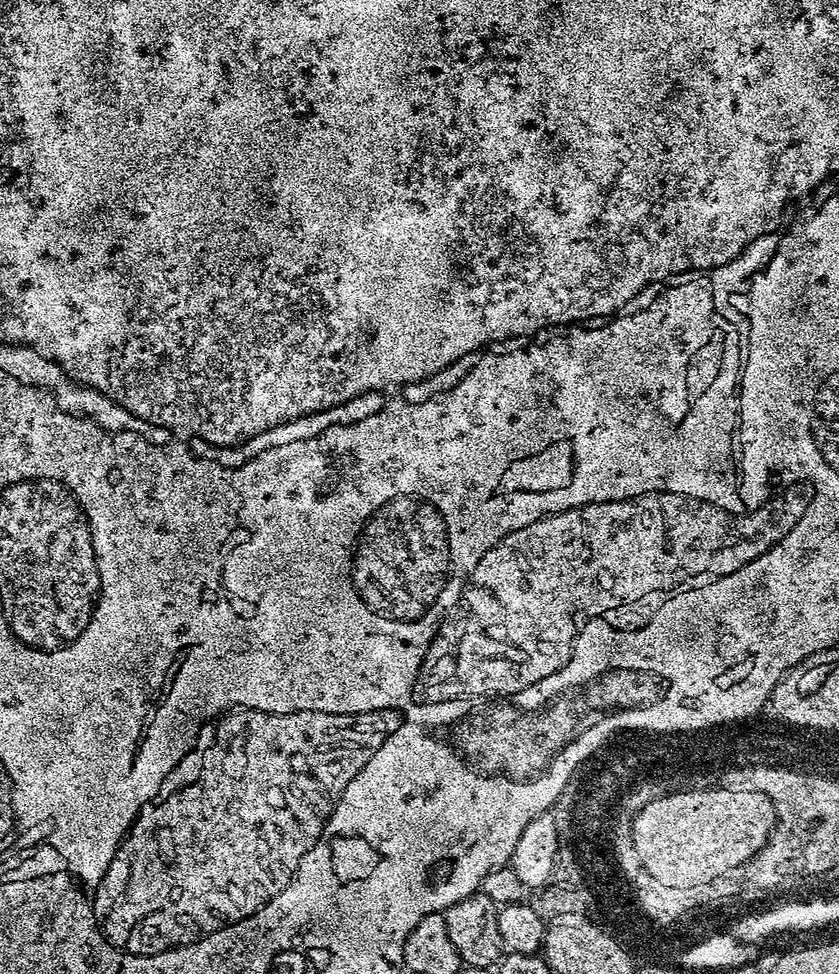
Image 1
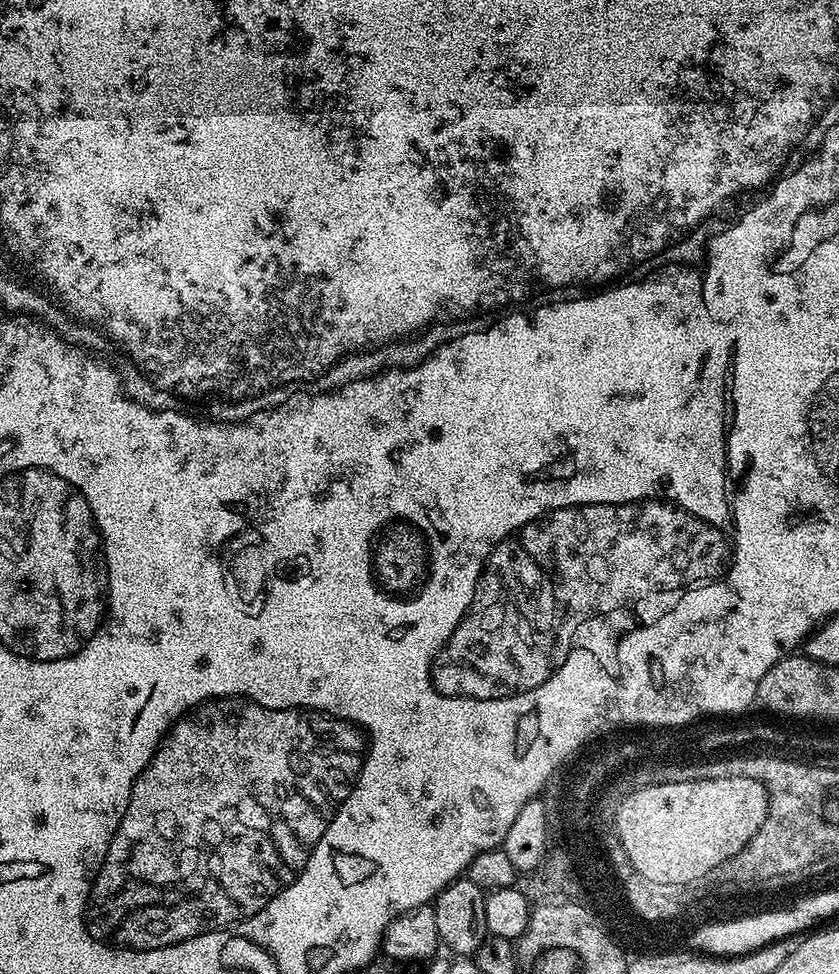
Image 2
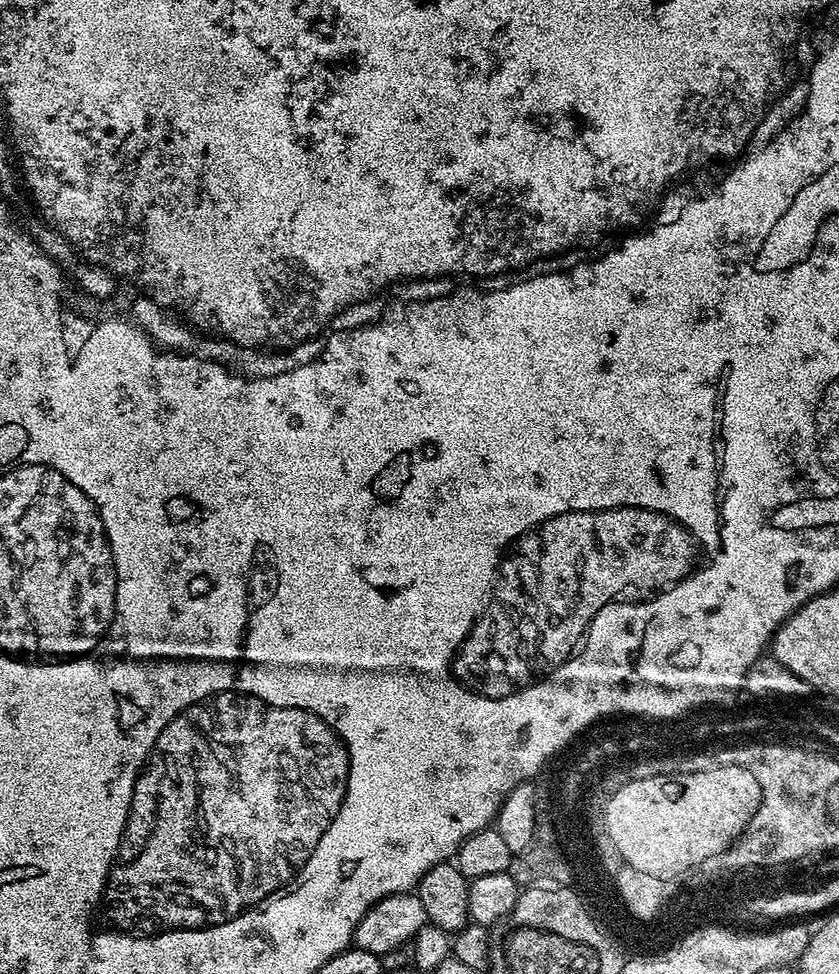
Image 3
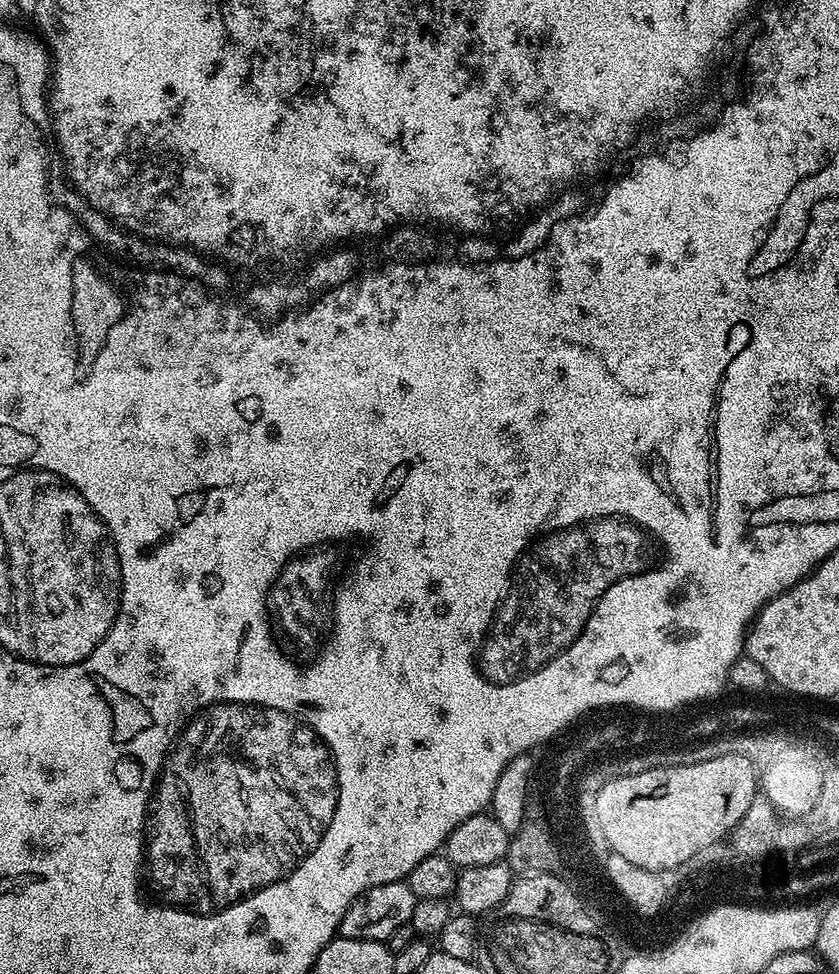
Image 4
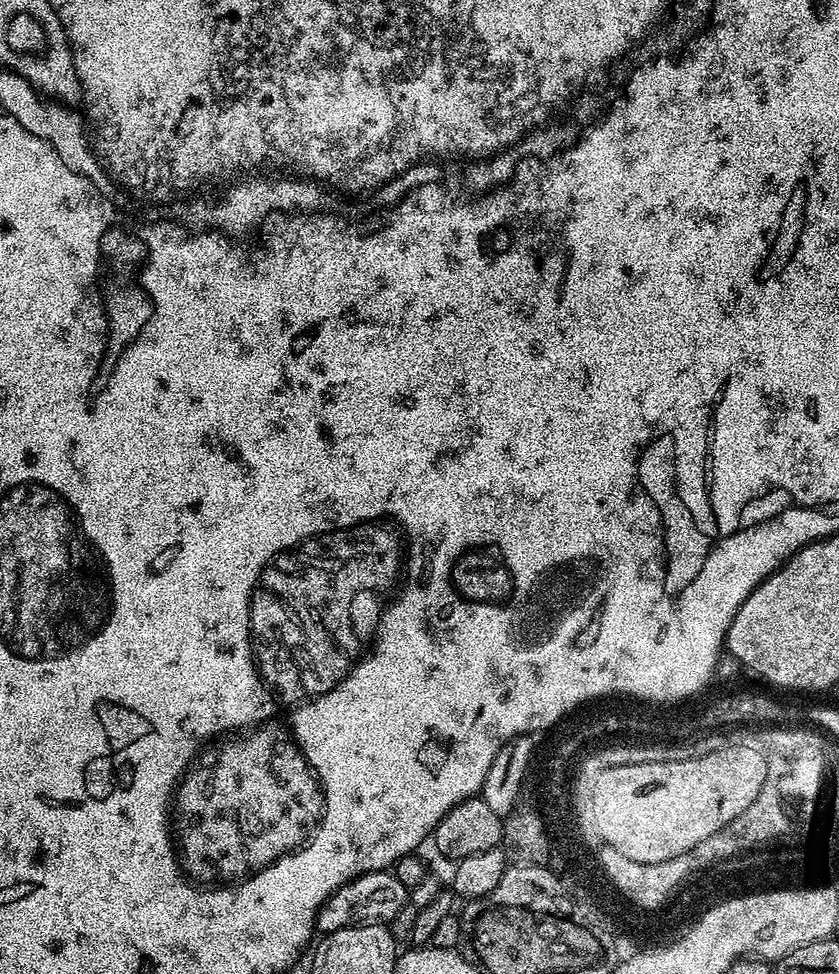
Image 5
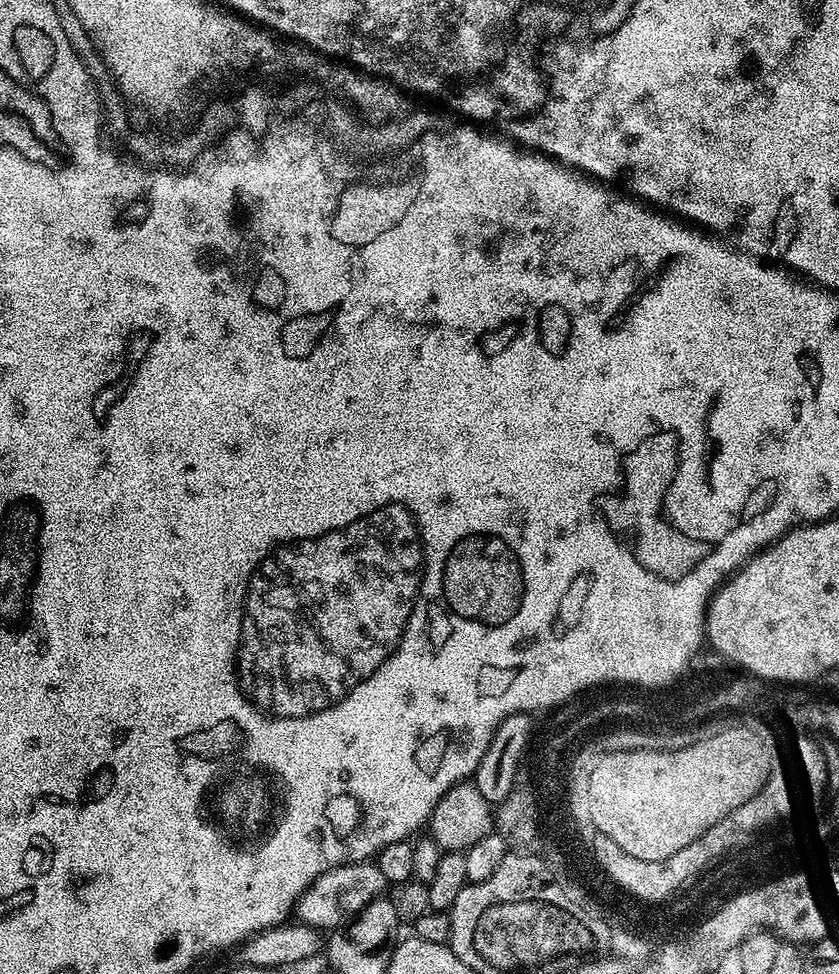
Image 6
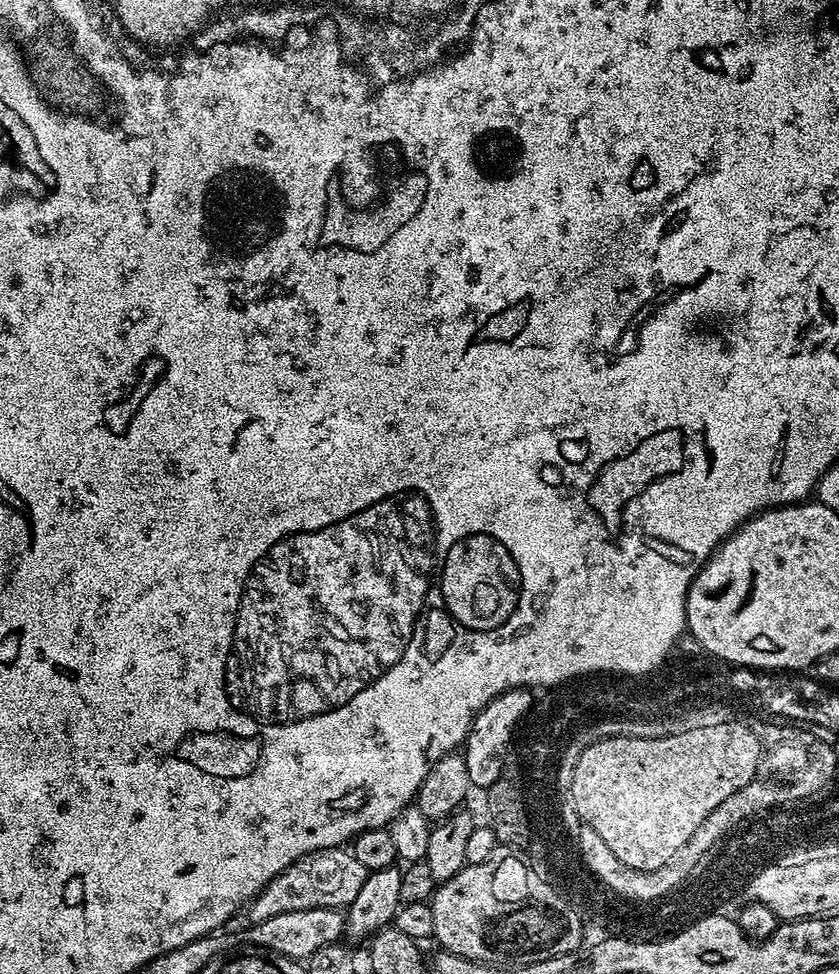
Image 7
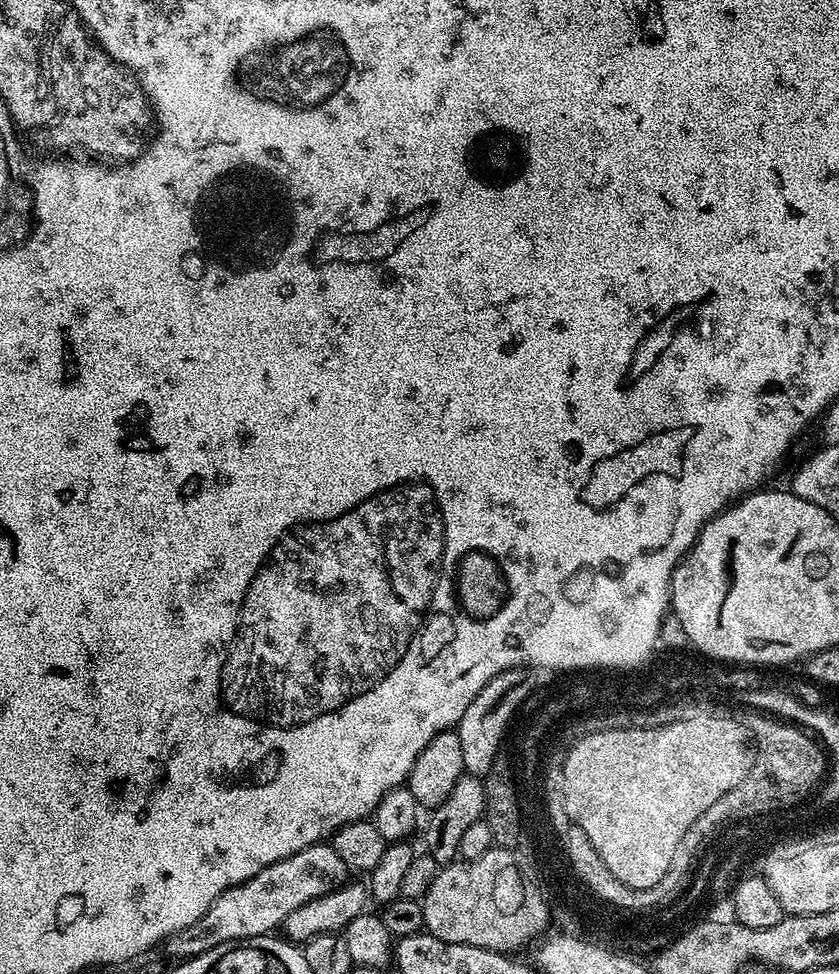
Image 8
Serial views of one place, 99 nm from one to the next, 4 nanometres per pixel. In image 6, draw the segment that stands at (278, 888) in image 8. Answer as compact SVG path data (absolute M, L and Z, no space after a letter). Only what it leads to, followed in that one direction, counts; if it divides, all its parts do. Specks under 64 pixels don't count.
M374 862L340 864L337 868L323 872L303 892L299 900L296 901L294 912L299 923L308 924L311 928L321 930L343 928L346 918L355 917L356 913L365 908L370 901L377 899L383 893L380 892L383 888L386 888L384 875Z

